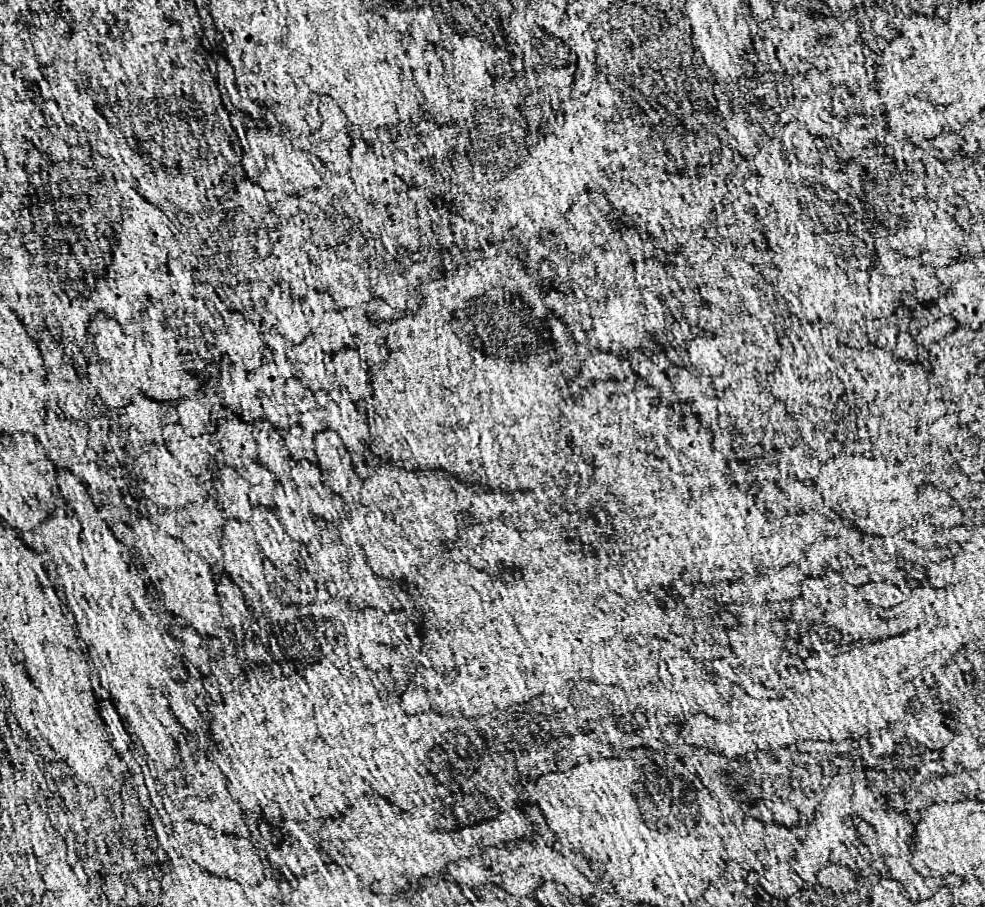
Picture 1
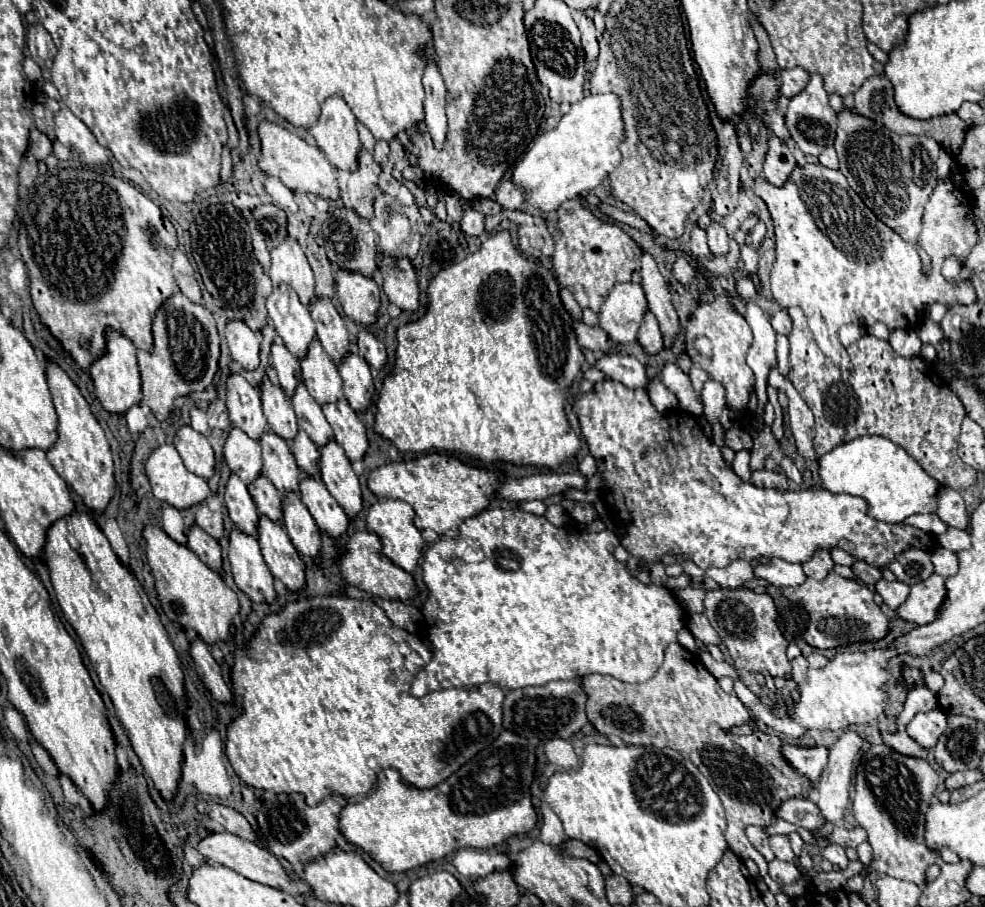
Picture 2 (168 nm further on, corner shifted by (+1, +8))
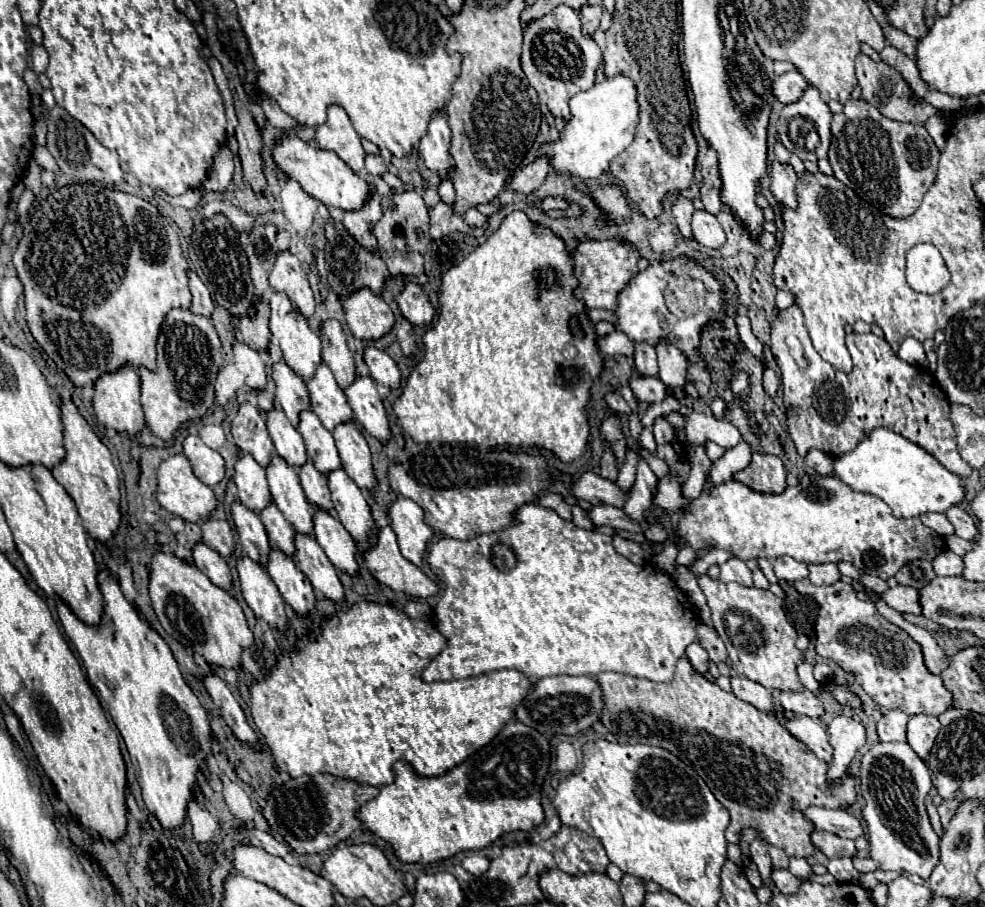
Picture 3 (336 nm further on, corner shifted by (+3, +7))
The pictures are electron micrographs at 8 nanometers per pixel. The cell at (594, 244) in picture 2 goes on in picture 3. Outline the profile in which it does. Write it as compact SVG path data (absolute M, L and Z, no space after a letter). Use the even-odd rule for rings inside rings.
M584 239L574 249L574 269L576 277L580 281L580 287L576 291L576 297L584 301L590 309L610 309L614 311L618 305L618 293L630 283L630 279L636 275L638 265L638 253L632 245L622 241L590 241Z

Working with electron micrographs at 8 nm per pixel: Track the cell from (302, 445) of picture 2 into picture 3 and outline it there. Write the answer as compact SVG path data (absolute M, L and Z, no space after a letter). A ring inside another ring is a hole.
M312 461L302 465L298 471L300 471L300 483L304 487L306 499L312 505L320 505L320 509L328 509L328 513L334 513L334 505L330 499L326 477L312 465Z

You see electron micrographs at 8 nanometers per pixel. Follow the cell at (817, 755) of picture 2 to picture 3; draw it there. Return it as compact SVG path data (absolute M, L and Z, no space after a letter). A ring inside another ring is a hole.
M796 715L796 719L780 719L780 723L802 743L806 743L820 759L832 761L832 745L828 741L828 733L822 725L812 721L806 715Z

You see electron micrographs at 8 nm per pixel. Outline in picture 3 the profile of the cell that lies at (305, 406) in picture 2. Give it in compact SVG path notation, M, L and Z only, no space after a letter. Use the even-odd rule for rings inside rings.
M302 411L298 431L304 437L308 457L312 459L316 469L320 469L320 473L328 475L342 467L334 437L328 429L324 429L324 425L320 423L314 411Z

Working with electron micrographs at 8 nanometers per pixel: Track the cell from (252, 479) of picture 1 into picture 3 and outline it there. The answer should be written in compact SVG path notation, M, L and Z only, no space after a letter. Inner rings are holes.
M272 503L268 509L264 509L260 513L260 519L266 527L266 533L268 533L268 539L270 539L270 545L280 549L282 553L286 553L288 557L294 555L296 547L294 547L294 535L296 531L292 529L292 525L284 519L284 515L280 513L280 509Z

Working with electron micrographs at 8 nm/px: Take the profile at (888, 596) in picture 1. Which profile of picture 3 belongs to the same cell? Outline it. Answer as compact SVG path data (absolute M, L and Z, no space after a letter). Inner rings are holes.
M898 585L894 589L888 589L884 595L886 603L900 611L900 613L912 613L912 615L922 615L922 609L920 609L920 593L912 587L904 587L904 585Z

